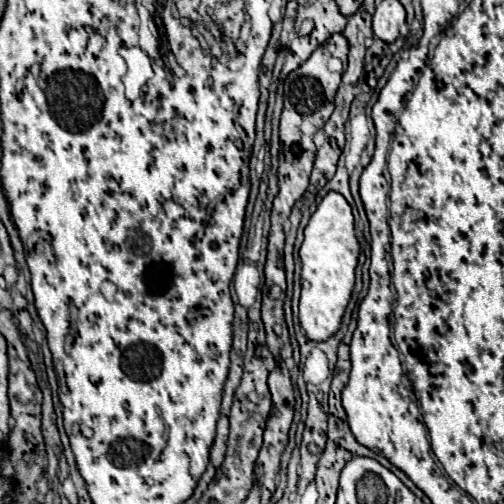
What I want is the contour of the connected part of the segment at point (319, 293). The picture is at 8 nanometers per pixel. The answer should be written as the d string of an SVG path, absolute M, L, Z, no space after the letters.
M328 192L312 214L300 246L302 260L302 294L300 294L300 324L306 336L314 342L328 340L338 332L344 310L354 288L354 270L360 254L360 244L354 236L354 216L346 198L338 192Z

